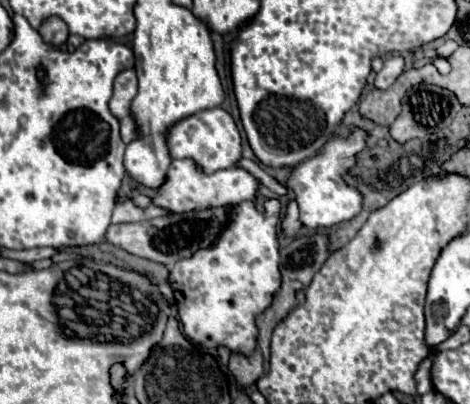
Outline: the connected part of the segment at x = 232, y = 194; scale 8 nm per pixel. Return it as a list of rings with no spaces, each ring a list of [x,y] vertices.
[[[174,159],[172,167],[168,171],[166,183],[158,191],[144,191],[154,197],[154,205],[168,207],[170,211],[190,211],[194,207],[222,207],[222,203],[242,203],[242,201],[254,201],[260,191],[260,181],[238,167],[230,167],[224,171],[216,171],[212,175],[206,175],[190,163],[190,159]]]

